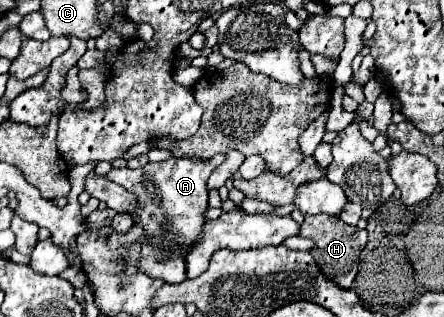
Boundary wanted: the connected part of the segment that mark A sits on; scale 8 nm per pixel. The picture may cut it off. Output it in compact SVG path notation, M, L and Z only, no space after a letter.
M216 154L208 162L192 162L188 158L170 158L164 162L148 162L144 168L112 168L106 176L108 180L124 186L128 192L136 194L142 208L134 216L134 222L148 228L144 230L146 238L142 244L142 260L138 264L140 272L148 276L166 280L168 284L178 284L186 278L184 256L188 248L198 240L202 224L206 220L208 190L206 180L210 172L222 164L226 156Z

